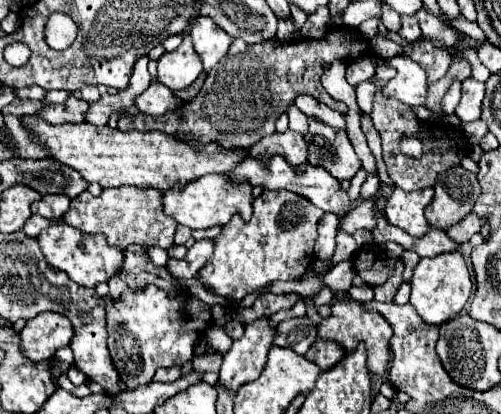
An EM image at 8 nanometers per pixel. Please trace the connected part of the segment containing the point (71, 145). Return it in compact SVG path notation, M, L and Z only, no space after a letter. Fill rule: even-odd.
M32 115L22 117L22 125L38 135L38 141L42 141L50 149L52 159L76 169L88 183L96 181L104 189L122 185L134 185L140 189L152 187L160 191L168 191L178 185L180 189L184 189L188 183L204 177L206 173L228 173L242 159L248 157L248 149L200 153L184 141L176 141L174 137L160 131L120 131L108 125L94 127L90 123L46 125L46 121L38 121L38 117Z

